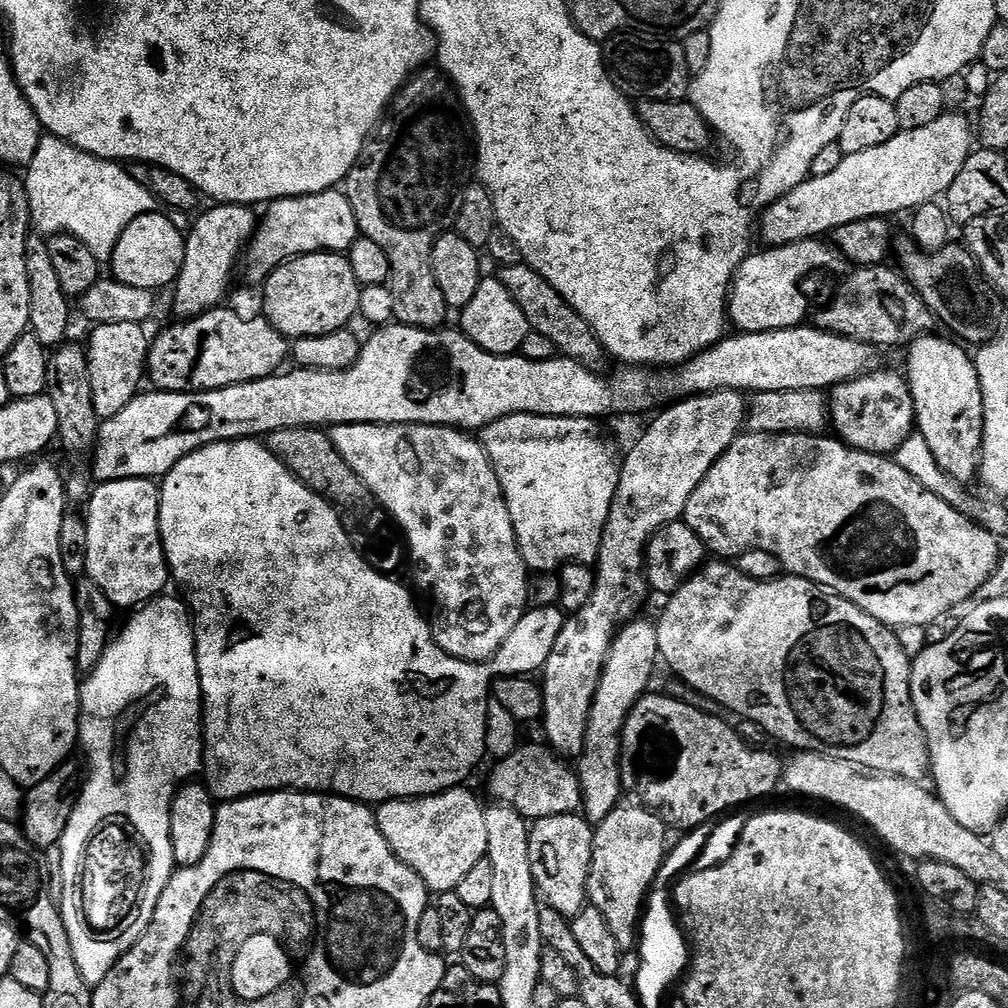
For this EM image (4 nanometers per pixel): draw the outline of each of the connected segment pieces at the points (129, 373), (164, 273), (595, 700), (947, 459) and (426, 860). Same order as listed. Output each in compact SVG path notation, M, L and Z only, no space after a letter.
M110 322L91 329L92 337L86 343L88 354L88 385L97 417L106 421L118 414L141 391L140 379L145 379L150 336L144 333L144 324Z
M163 211L147 212L122 230L122 234L112 247L110 262L112 262L111 279L119 284L134 286L135 288L147 288L157 290L163 284L171 285L180 272L180 266L184 260L184 242L186 239L183 231L176 229L172 220L163 216Z
M633 619L625 624L612 639L608 648L600 680L592 698L584 734L584 751L578 757L580 799L582 812L589 821L599 822L621 803L620 783L620 733L624 731L625 718L641 696L649 691L652 671L660 656L656 629L650 623Z
M936 335L919 336L906 352L906 379L916 411L915 427L930 446L933 460L946 474L963 482L975 481L983 442L979 378L973 357L967 356L959 343Z
M457 786L448 788L445 792L439 792L437 796L421 796L411 800L388 800L385 804L381 804L375 809L376 821L382 830L382 834L386 838L386 842L392 847L393 854L395 854L403 864L410 866L410 870L414 870L414 874L418 874L422 878L425 889L432 891L433 888L434 891L440 892L439 894L451 893L478 867L481 861L485 859L485 852L487 850L486 825L483 821L485 809L482 805L480 806L479 798L476 797L474 793L467 792L466 789L467 787Z

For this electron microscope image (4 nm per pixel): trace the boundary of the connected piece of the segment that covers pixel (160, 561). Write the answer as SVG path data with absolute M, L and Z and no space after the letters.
M148 478L106 480L95 486L86 500L85 573L117 609L132 610L157 599L170 584L168 561L160 543L158 488Z

